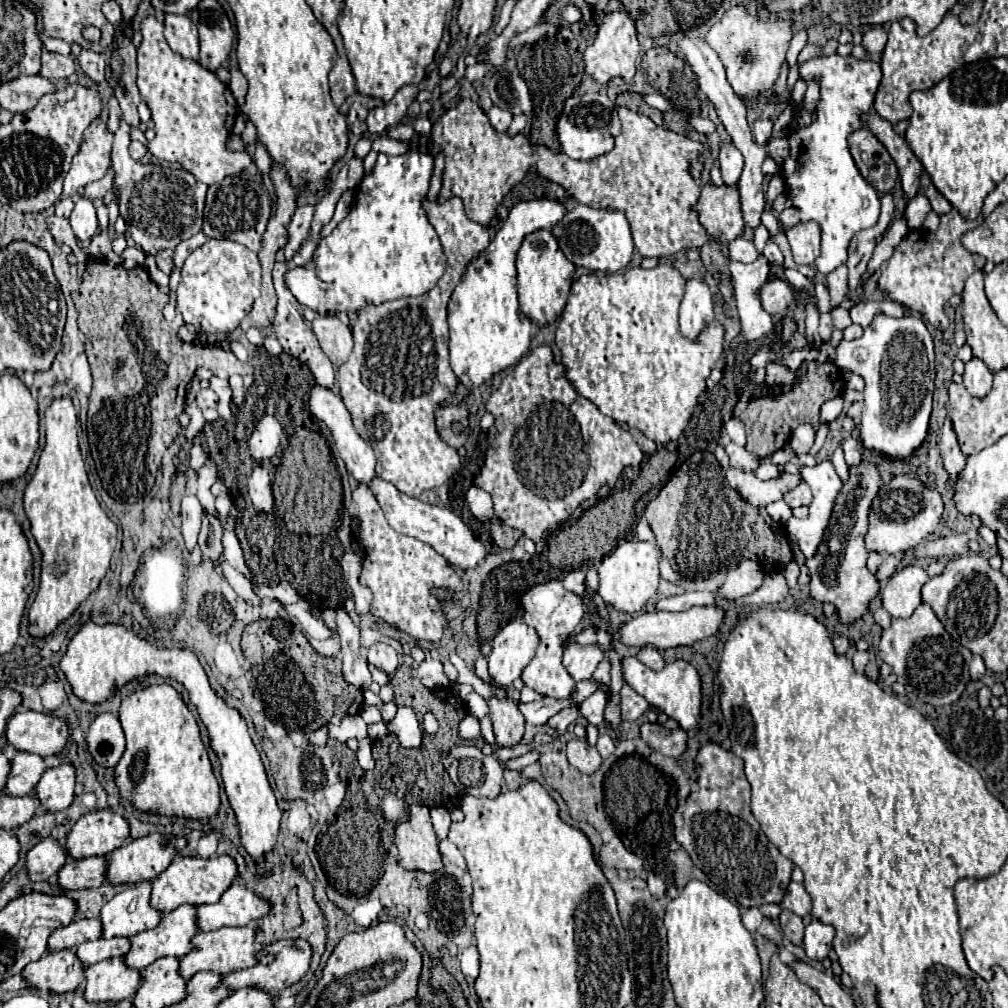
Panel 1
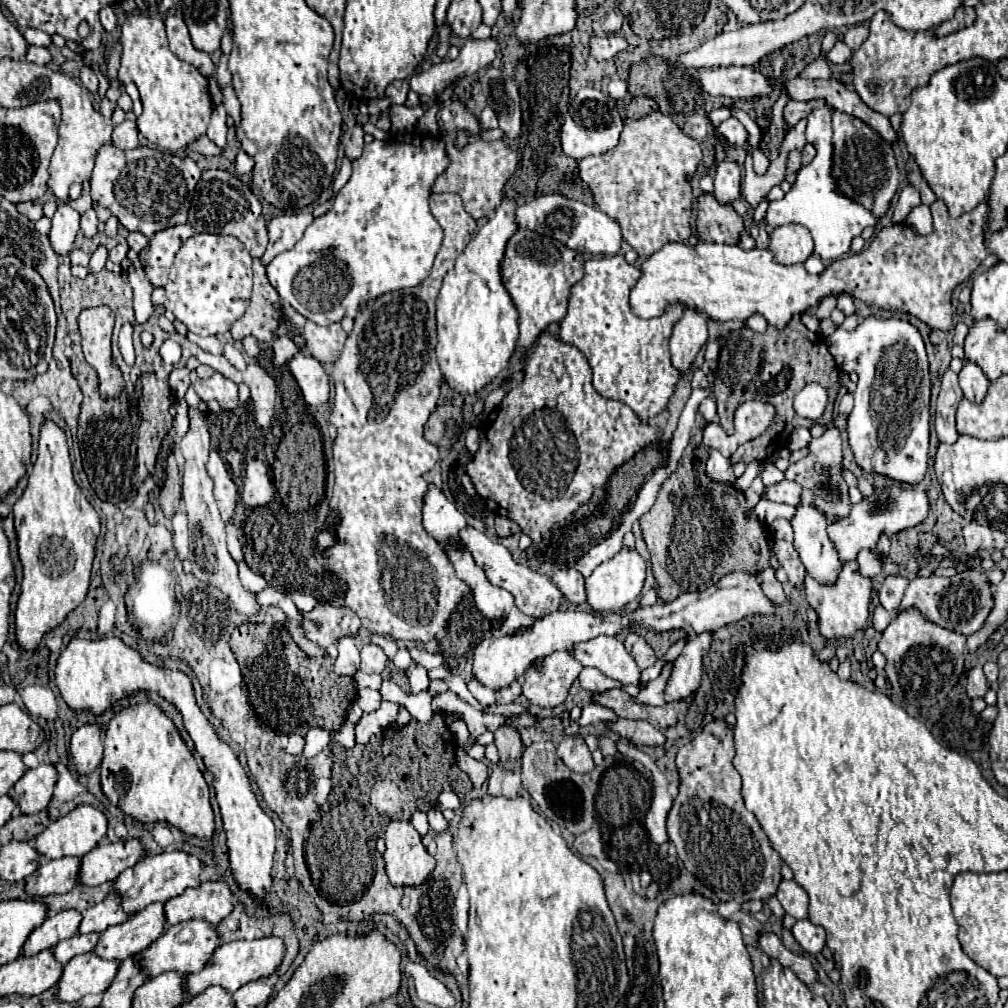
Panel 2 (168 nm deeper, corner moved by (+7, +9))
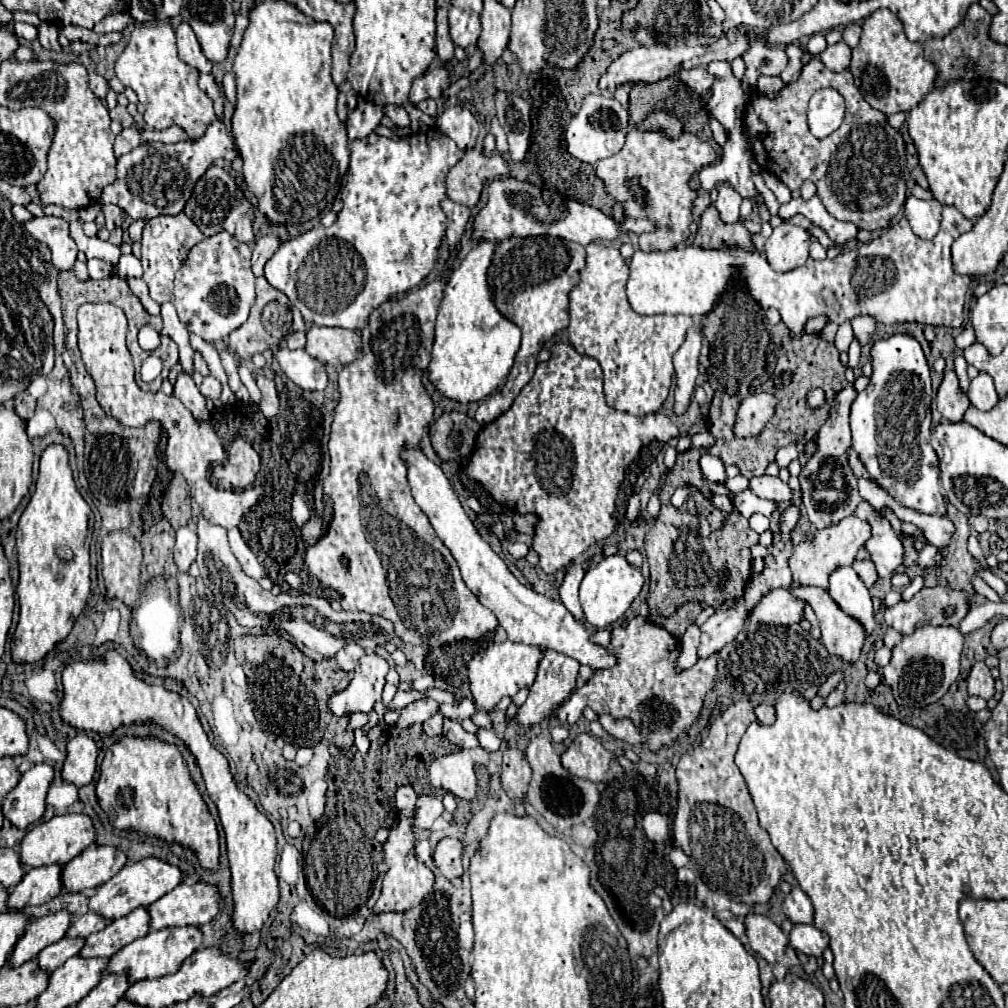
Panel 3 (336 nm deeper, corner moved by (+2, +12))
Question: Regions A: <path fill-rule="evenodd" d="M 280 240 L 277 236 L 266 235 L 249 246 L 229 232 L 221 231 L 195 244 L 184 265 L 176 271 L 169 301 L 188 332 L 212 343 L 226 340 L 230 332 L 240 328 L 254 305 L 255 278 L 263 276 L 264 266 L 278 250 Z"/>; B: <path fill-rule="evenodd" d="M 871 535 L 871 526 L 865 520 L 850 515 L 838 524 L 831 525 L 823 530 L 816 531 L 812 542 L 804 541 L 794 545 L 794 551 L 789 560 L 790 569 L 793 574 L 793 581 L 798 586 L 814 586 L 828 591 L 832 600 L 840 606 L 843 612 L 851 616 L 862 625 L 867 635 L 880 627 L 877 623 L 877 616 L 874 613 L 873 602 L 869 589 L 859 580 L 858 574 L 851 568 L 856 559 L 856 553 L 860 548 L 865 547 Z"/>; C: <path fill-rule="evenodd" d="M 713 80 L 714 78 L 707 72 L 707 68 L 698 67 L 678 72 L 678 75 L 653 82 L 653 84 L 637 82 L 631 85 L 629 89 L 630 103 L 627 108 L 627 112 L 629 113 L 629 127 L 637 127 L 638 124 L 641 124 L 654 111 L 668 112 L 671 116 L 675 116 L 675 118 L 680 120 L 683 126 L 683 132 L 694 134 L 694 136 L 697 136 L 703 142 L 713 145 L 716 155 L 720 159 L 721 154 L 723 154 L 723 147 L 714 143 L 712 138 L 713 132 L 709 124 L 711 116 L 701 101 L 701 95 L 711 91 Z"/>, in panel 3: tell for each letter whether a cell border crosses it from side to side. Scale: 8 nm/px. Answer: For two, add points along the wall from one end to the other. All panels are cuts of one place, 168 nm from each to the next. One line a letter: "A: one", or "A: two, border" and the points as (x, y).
A: two, border (250, 246), (250, 268), (255, 277)
B: two, border (850, 567), (846, 565), (837, 567), (828, 577), (827, 590)
C: two, border (676, 76), (688, 86), (700, 95)

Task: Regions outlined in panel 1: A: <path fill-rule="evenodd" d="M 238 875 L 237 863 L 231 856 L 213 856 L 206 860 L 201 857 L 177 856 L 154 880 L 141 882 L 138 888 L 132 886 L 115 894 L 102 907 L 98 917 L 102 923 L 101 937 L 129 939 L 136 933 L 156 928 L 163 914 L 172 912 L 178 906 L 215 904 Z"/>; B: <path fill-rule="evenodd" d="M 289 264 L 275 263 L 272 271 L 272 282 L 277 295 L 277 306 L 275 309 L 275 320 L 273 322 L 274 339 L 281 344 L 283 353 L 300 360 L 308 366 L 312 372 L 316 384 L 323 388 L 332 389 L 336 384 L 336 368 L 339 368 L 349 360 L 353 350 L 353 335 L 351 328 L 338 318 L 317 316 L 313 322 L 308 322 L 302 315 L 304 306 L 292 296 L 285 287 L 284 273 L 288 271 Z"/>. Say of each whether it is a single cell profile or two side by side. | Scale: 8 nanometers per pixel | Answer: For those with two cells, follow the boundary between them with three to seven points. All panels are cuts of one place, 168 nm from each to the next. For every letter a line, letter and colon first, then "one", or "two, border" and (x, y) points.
A: two, border (151, 881), (148, 902), (156, 910), (165, 912)
B: two, border (311, 323), (313, 334), (323, 353), (335, 368)

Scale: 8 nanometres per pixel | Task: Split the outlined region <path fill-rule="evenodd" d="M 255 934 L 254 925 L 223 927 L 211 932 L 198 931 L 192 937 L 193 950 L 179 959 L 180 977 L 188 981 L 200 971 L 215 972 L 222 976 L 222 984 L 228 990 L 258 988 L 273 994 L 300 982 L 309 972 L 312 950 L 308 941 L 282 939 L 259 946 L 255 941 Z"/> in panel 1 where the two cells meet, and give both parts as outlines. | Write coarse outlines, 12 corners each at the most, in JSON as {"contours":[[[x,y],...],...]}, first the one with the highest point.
{"contours":[[[254,925],[198,931],[179,959],[188,981],[257,963]],[[304,939],[261,945],[256,965],[222,976],[228,990],[280,993],[309,972]]]}

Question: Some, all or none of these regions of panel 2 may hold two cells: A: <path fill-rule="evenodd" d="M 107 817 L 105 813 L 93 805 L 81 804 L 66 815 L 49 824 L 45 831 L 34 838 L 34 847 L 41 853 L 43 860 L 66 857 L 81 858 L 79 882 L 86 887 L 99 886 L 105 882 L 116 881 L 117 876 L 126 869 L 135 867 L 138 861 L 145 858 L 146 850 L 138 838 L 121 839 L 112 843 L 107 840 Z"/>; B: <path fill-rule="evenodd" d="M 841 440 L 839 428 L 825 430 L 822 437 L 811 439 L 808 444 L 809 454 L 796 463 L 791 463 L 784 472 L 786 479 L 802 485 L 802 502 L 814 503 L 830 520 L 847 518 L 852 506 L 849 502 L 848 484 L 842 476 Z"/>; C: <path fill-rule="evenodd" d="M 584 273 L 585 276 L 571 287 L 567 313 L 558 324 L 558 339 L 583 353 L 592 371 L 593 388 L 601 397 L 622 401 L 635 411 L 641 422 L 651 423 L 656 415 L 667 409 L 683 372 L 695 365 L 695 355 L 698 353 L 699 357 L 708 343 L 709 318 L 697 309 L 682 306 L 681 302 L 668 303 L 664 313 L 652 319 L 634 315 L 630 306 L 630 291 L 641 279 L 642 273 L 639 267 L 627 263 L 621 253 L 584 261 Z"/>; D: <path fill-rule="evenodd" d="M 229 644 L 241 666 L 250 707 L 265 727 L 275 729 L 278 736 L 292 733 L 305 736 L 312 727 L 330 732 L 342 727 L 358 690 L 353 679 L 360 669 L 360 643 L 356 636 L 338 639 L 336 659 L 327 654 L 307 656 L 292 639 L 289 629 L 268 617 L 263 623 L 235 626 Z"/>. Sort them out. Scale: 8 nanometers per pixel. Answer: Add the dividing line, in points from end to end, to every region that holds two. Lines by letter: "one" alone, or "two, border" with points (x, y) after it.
A: two, border (106, 839), (93, 847), (80, 857)
B: one
C: two, border (684, 307), (672, 326), (669, 337), (671, 362), (682, 372)
D: two, border (335, 659), (333, 661), (333, 670), (337, 674), (352, 677)

